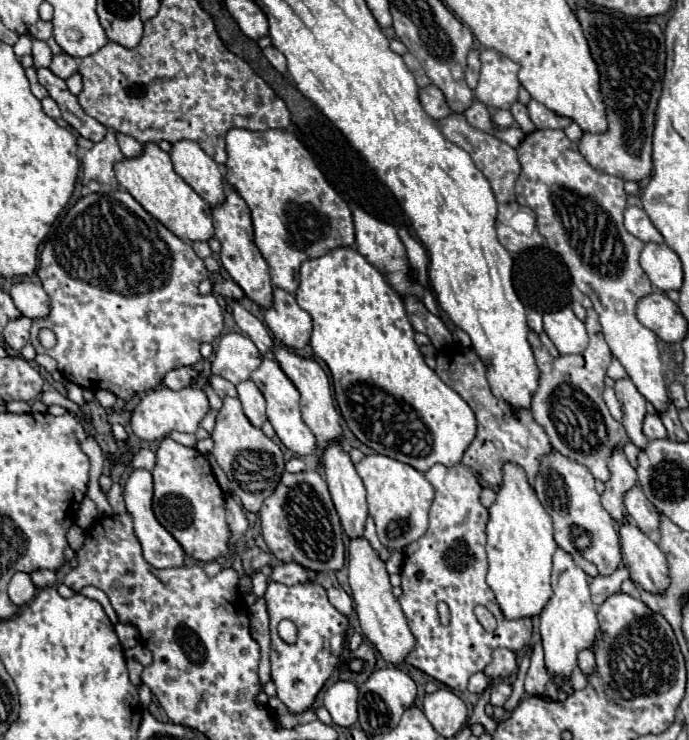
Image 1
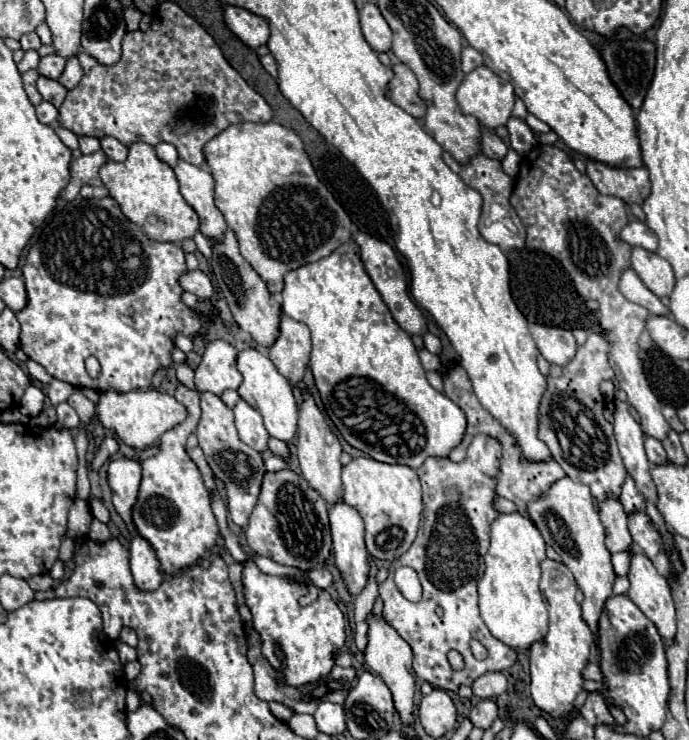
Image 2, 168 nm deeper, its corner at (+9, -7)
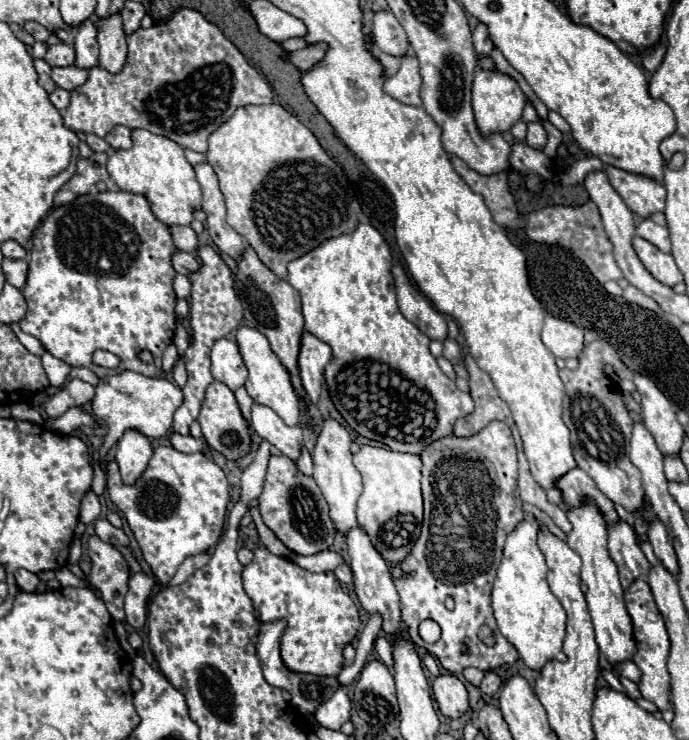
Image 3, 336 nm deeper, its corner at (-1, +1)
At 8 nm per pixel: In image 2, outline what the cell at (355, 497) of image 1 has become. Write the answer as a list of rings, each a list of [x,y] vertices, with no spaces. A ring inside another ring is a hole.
[[[345,502],[329,508],[333,558],[347,590],[357,596],[369,580],[369,552],[363,542],[363,520]]]

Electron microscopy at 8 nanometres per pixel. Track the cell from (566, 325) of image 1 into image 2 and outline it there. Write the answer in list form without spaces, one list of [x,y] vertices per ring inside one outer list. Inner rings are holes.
[[[533,324],[533,326],[531,326],[531,336],[533,336],[533,340],[535,340],[541,356],[543,356],[549,364],[565,366],[565,364],[571,362],[571,358],[575,356],[577,342],[575,342],[571,330]]]

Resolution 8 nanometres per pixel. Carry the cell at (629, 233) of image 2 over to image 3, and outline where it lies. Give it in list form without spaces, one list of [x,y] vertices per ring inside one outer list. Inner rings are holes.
[[[645,218],[645,220],[637,226],[635,234],[641,236],[641,238],[645,238],[645,240],[649,240],[649,242],[655,244],[659,250],[671,252],[671,238],[669,238],[669,232],[667,232],[665,226],[659,226],[659,224],[655,224],[653,220]]]

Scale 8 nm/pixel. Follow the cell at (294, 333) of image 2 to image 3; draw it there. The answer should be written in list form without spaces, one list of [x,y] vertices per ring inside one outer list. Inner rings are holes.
[[[303,332],[301,336],[301,350],[299,350],[299,376],[309,400],[315,404],[319,400],[321,382],[323,382],[323,368],[331,360],[331,346],[321,342],[311,332]]]

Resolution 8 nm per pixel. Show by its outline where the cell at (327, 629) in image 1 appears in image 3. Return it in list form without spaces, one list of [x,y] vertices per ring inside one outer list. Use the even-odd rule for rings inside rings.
[[[257,548],[255,558],[243,570],[243,588],[261,614],[261,622],[287,620],[281,638],[281,658],[293,672],[309,672],[317,676],[337,676],[343,666],[343,648],[355,638],[361,620],[357,606],[343,592],[333,572],[313,574],[287,558]]]

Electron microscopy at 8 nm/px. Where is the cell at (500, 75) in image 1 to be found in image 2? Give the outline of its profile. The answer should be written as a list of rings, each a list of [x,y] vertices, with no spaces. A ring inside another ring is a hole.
[[[479,66],[465,76],[457,90],[457,102],[463,114],[475,116],[481,126],[495,130],[507,124],[515,92],[511,82],[499,78],[487,66]]]

